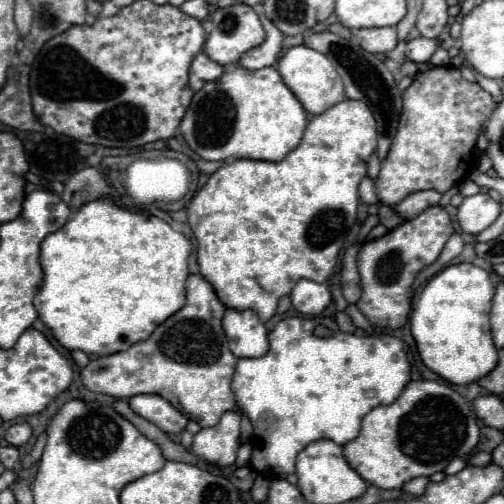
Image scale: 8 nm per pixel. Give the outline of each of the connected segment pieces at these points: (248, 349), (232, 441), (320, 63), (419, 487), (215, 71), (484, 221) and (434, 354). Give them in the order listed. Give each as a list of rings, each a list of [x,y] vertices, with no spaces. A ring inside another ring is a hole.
[[[227,308],[223,330],[229,340],[229,350],[237,358],[257,358],[269,350],[267,328],[253,310]]]
[[[235,410],[225,412],[219,424],[195,434],[191,452],[219,468],[233,466],[239,448],[239,422],[241,416]]]
[[[293,46],[289,48],[277,62],[277,72],[281,74],[283,82],[289,86],[289,90],[297,96],[297,100],[303,104],[303,108],[309,114],[321,114],[327,108],[331,108],[333,104],[345,100],[345,92],[343,92],[343,84],[341,84],[341,76],[337,74],[337,70],[333,68],[333,64],[329,62],[329,58],[309,46]]]
[[[419,476],[417,480],[409,480],[409,484],[405,484],[403,492],[413,494],[413,496],[419,496],[419,494],[423,494],[423,492],[425,492],[427,484],[429,484],[429,478],[427,478],[427,476]]]
[[[203,52],[195,56],[195,60],[191,62],[191,70],[189,70],[189,88],[191,90],[201,90],[205,82],[209,80],[219,80],[221,74],[225,72],[225,68],[213,60],[209,60]]]
[[[475,194],[469,198],[463,198],[457,220],[465,234],[477,236],[487,226],[491,226],[499,216],[499,202],[495,202],[489,194]]]
[[[451,264],[435,274],[417,294],[411,312],[411,334],[423,364],[443,380],[465,386],[487,376],[497,366],[489,312],[495,286],[487,270],[475,264]]]

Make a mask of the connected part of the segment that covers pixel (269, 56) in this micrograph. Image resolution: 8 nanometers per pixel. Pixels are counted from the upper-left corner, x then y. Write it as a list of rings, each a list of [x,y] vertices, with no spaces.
[[[259,8],[259,20],[263,24],[263,28],[267,28],[267,38],[261,46],[245,52],[237,66],[239,68],[247,68],[247,70],[259,70],[259,68],[265,68],[265,66],[275,66],[277,58],[279,58],[279,52],[281,52],[281,42],[283,42],[283,34],[277,30],[277,26],[261,12]]]

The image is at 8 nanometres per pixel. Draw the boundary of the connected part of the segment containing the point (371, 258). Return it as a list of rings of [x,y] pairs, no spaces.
[[[433,206],[421,212],[421,216],[407,220],[395,230],[387,232],[385,236],[377,240],[369,240],[361,246],[357,254],[357,270],[361,276],[363,294],[357,300],[357,308],[365,314],[365,318],[373,326],[397,330],[407,322],[411,310],[411,298],[413,298],[411,292],[413,278],[417,276],[419,270],[423,270],[425,266],[433,264],[439,258],[451,234],[453,234],[453,224],[449,214],[441,206]]]

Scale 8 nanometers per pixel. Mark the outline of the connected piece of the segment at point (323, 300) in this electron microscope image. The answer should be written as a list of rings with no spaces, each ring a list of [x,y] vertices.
[[[299,280],[291,292],[293,308],[305,316],[319,316],[331,302],[329,288],[313,280]]]

